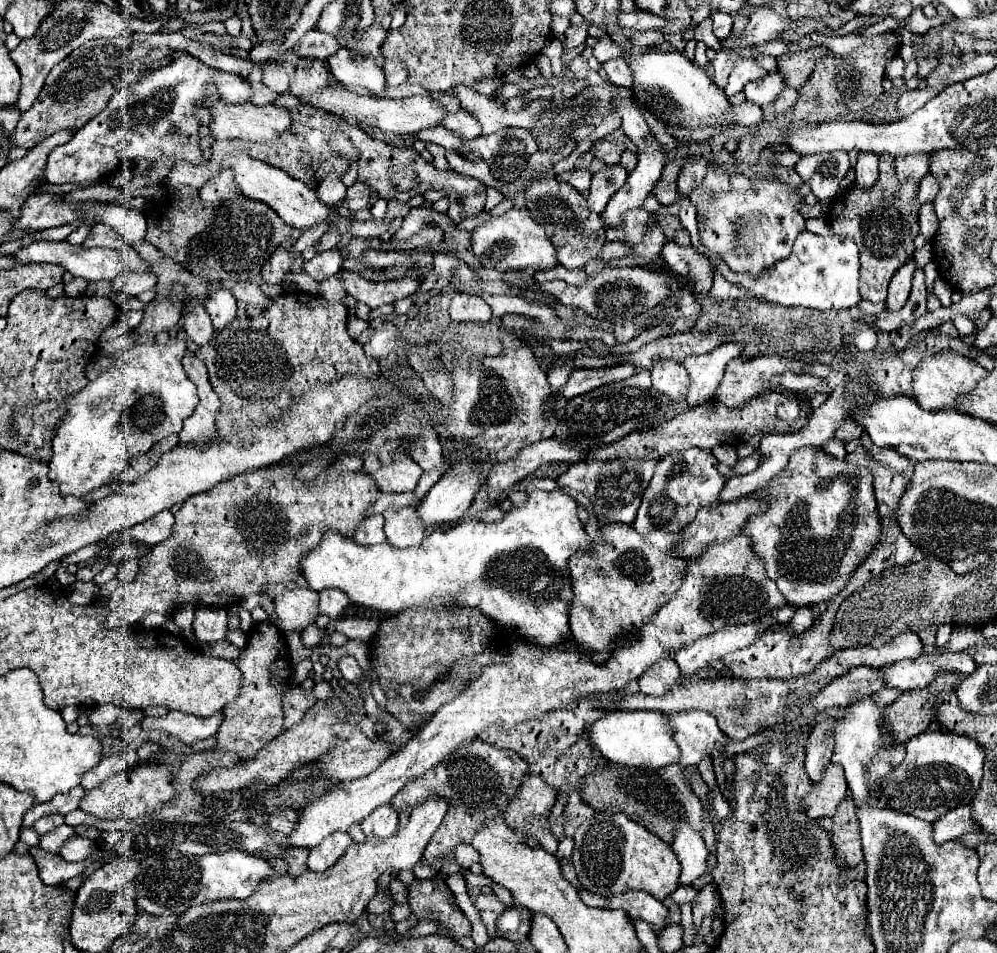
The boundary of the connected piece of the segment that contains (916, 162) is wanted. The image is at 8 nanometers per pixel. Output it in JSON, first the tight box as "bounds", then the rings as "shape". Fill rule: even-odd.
{"bounds":[895,155,929,179],"shape":[[[929,155],[895,157],[895,173],[899,179],[921,179],[929,171]]]}

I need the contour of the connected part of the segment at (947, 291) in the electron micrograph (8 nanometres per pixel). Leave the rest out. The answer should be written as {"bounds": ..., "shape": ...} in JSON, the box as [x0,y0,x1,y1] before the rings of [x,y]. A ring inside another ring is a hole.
{"bounds":[933,277,952,307],"shape":[[[937,277],[934,282],[933,292],[940,299],[942,306],[950,307],[952,304],[952,287],[941,277]]]}

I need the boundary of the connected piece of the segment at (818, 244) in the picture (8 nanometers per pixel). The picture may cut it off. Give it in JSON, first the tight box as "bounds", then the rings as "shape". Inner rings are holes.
{"bounds":[679,195,861,309],"shape":[[[679,195],[679,203],[681,203],[681,211],[679,211],[679,219],[683,223],[683,227],[691,233],[691,241],[693,247],[699,253],[705,253],[709,257],[710,262],[716,270],[733,285],[751,291],[757,297],[763,297],[771,303],[779,303],[779,305],[801,305],[801,307],[813,307],[813,309],[849,309],[855,307],[861,299],[861,295],[857,293],[857,269],[859,269],[859,249],[853,243],[853,239],[849,237],[839,237],[839,235],[831,235],[831,237],[821,237],[815,235],[811,231],[803,231],[793,245],[793,251],[789,257],[777,261],[773,267],[769,267],[767,271],[763,271],[757,277],[751,277],[747,273],[733,273],[729,271],[723,259],[713,253],[709,253],[701,241],[699,241],[699,233],[697,233],[697,213],[693,203],[689,201],[689,197]]]}

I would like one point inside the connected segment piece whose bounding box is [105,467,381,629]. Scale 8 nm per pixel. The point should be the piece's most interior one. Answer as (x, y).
(245, 534)

